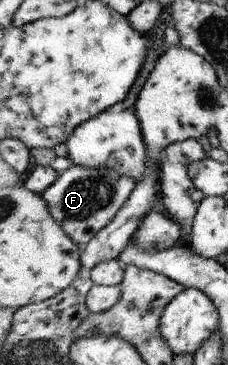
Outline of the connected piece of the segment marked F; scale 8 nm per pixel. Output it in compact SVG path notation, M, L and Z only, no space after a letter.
M74 165L60 175L58 182L44 192L52 214L64 225L68 236L85 251L92 242L123 210L134 194L138 183L132 176L124 176L112 168L88 168Z

